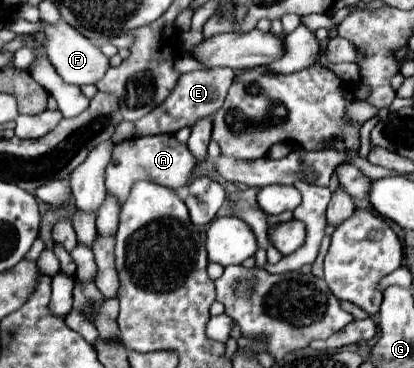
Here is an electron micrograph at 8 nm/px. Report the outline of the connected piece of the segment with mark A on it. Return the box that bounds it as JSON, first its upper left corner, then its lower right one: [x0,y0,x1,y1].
[106,136,198,206]

